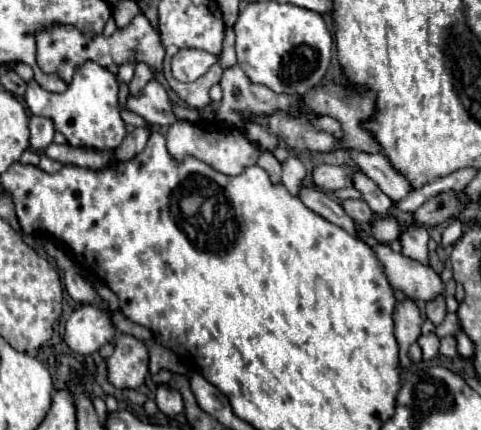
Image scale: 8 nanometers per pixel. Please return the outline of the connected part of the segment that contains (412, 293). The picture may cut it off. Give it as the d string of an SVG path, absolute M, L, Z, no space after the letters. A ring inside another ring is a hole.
M376 244L372 250L380 260L390 286L404 292L410 300L428 302L444 292L440 276L430 266L406 258L402 252L394 252L388 244Z

